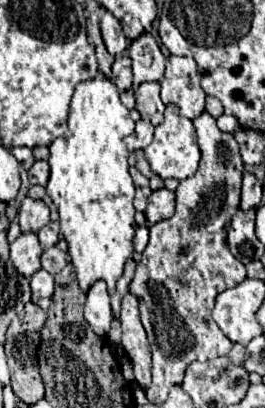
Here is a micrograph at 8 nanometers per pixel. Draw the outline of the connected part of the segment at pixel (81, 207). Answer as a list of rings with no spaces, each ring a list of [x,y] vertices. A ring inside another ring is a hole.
[[[96,75],[94,79],[80,81],[76,85],[72,103],[70,103],[70,115],[68,115],[68,137],[58,137],[50,143],[50,179],[46,185],[46,191],[54,205],[58,205],[60,213],[60,233],[64,235],[68,243],[68,253],[72,257],[72,265],[76,269],[78,283],[84,291],[96,281],[104,279],[108,283],[108,291],[114,293],[116,281],[122,275],[126,259],[132,255],[132,237],[136,231],[134,221],[134,183],[128,173],[128,149],[124,145],[124,137],[132,135],[134,121],[130,119],[130,111],[122,105],[120,95],[112,79],[106,79],[104,75]]]

